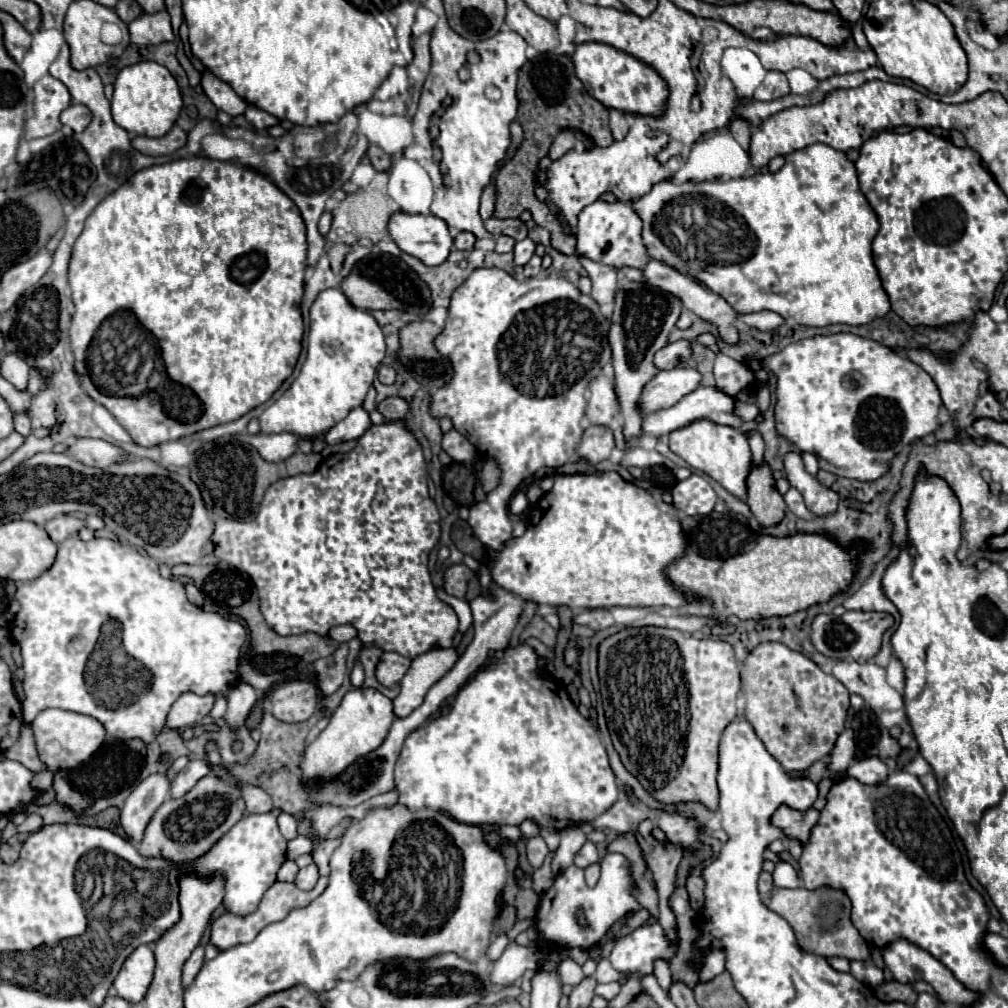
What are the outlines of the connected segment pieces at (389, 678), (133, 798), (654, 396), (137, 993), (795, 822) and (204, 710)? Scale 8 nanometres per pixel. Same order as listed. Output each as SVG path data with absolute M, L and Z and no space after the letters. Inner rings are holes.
M383 652L377 662L377 668L375 668L375 678L379 680L381 686L393 688L395 684L401 682L401 678L405 674L401 668L405 668L403 656L399 656L397 652Z
M151 774L125 800L121 808L121 826L129 838L129 842L137 848L143 840L143 832L147 822L155 814L155 810L167 800L169 796L169 780L163 774Z
M673 368L667 372L659 372L641 394L641 410L643 414L651 414L657 410L665 410L675 406L679 398L697 390L703 376L695 368Z
M143 944L135 948L113 982L117 994L129 1002L139 1002L153 980L153 968L155 968L155 956L151 946Z
M779 806L775 814L771 816L771 824L779 826L783 830L785 838L797 840L801 846L805 846L811 838L811 830L819 820L819 812L815 808L807 810L791 810L789 806Z
M191 692L181 694L169 710L167 726L173 730L183 730L187 726L199 724L213 708L213 702L215 702L215 698L211 694L207 694L207 696L197 696Z

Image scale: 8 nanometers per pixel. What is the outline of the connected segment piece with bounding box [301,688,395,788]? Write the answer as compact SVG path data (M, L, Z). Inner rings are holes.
M355 688L347 692L337 710L331 714L327 728L305 748L301 762L301 786L307 788L307 782L319 782L319 778L337 778L347 766L351 766L351 762L357 762L371 750L377 750L393 720L393 702L381 692L373 688Z

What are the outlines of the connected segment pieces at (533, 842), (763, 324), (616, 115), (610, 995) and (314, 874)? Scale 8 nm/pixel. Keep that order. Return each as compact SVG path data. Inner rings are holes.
M533 836L527 840L527 860L533 868L539 868L547 856L549 848L541 836Z
M755 312L755 314L743 314L743 316L739 316L739 322L743 322L745 326L751 326L751 328L757 328L761 332L773 332L785 320L779 314L775 314L775 312Z
M609 110L609 122L611 122L611 132L613 132L613 138L619 142L627 136L627 130L629 130L629 118L619 112L619 110Z
M607 982L607 984L599 984L595 988L595 994L603 996L605 1000L613 1000L619 994L619 990L621 990L621 984L619 982Z
M309 864L309 866L305 866L305 868L299 870L299 874L295 878L295 886L301 888L301 890L311 890L317 884L317 878L319 878L317 866Z

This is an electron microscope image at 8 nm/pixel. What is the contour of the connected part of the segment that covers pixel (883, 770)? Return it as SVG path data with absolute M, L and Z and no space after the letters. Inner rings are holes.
M859 758L849 766L847 776L863 784L879 784L887 778L887 766L879 758Z

